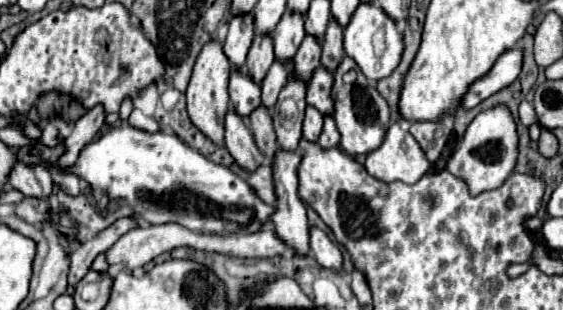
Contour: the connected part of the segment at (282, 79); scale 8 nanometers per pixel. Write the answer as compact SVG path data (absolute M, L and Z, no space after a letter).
M275 61L271 65L267 77L261 83L261 101L263 101L263 107L267 107L267 109L275 107L275 101L279 97L279 91L287 83L287 77L289 77L289 69L279 65L279 61Z

